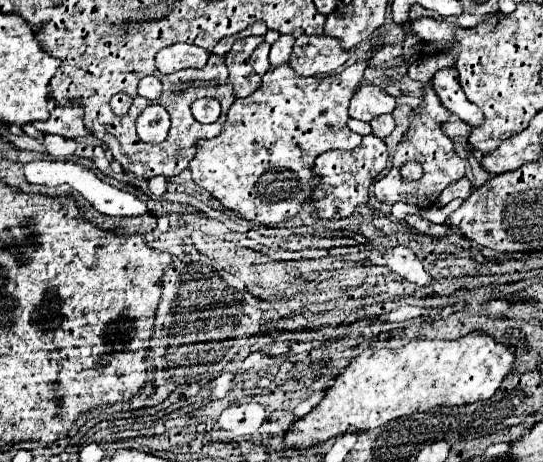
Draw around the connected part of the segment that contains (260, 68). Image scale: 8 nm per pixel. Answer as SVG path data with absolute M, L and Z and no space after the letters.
M261 43L261 45L253 51L253 55L251 55L249 61L251 61L251 65L253 65L253 71L263 77L263 75L269 71L269 43Z

